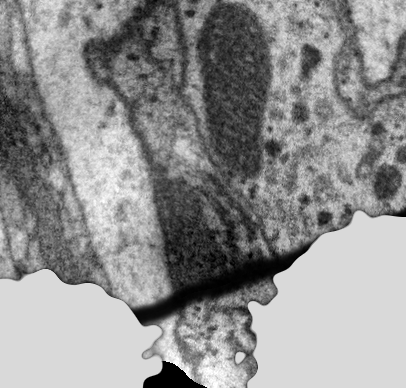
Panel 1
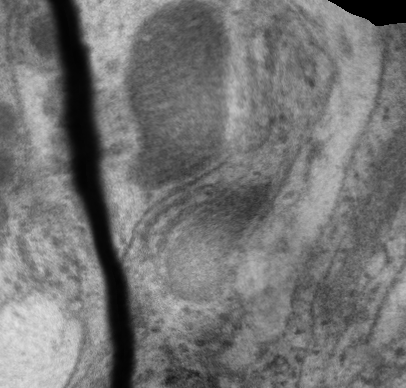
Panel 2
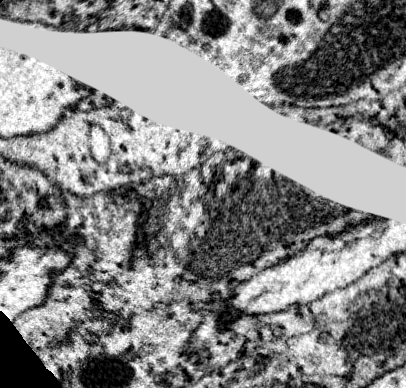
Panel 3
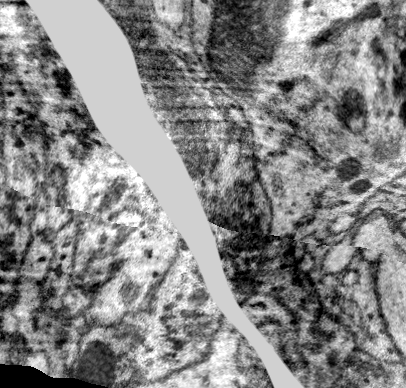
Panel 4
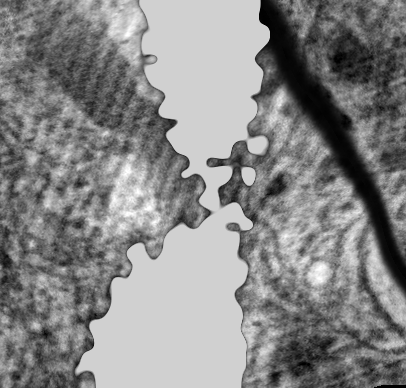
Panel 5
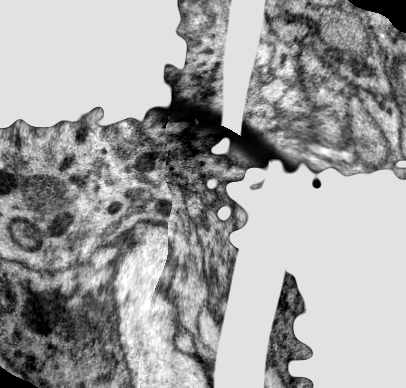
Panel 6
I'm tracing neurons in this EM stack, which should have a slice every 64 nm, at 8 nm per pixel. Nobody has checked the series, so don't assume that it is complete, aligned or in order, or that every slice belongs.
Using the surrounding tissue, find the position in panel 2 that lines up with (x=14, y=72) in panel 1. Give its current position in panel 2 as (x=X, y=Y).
(x=398, y=95)

